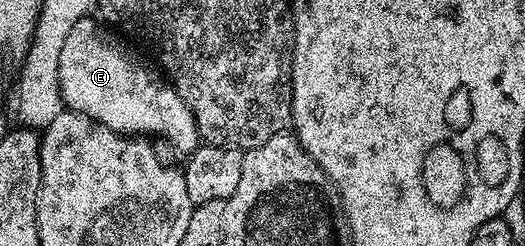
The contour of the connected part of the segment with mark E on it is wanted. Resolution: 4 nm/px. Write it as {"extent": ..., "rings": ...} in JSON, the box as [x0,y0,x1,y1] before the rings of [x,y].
{"extent":[59,20,201,154],"rings":[[[91,20],[78,21],[63,40],[59,56],[59,95],[63,98],[64,106],[70,112],[85,115],[89,119],[109,127],[115,133],[150,135],[152,138],[170,142],[180,154],[194,153],[201,144],[195,116],[193,111],[189,111],[189,107],[181,99],[181,95],[177,95],[171,82],[162,72],[156,71],[154,68],[151,70],[126,45],[128,42],[118,32],[112,31],[106,24],[100,23],[98,20],[95,20],[96,22]]]}

